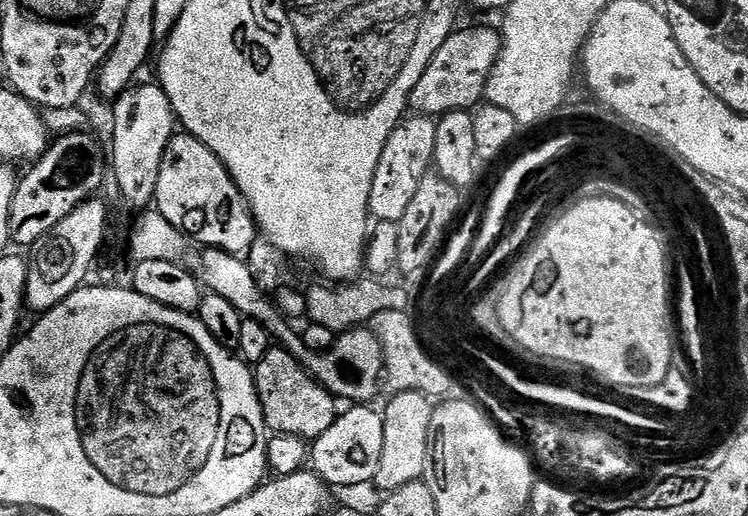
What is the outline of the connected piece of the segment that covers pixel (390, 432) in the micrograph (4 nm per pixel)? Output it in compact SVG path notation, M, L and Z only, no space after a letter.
M402 392L391 397L385 408L384 437L382 438L382 462L378 462L378 474L374 487L380 494L398 490L398 486L406 486L406 482L425 479L428 470L428 446L430 422L432 421L433 401L422 392Z

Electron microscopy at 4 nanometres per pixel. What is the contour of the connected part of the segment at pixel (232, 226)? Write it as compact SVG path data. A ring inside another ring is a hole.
M174 134L162 154L162 166L158 170L158 186L156 187L155 211L170 222L185 237L197 240L197 245L209 248L221 248L227 252L244 254L244 251L258 240L258 229L252 219L247 204L236 189L232 175L224 169L224 163L210 151L198 138L187 134Z

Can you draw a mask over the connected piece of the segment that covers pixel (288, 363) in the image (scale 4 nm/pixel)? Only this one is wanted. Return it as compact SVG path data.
M269 347L266 358L254 365L256 389L262 406L264 424L269 433L290 434L306 442L314 442L336 421L338 415L337 397L327 392L321 384L308 373L304 365L291 356L285 348Z

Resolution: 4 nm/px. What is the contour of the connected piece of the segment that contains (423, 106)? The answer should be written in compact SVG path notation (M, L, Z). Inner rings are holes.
M495 27L462 28L453 30L438 46L438 54L426 66L426 74L418 78L418 86L414 86L408 99L413 113L439 118L447 112L475 109L484 100L484 87L500 53L500 33Z

